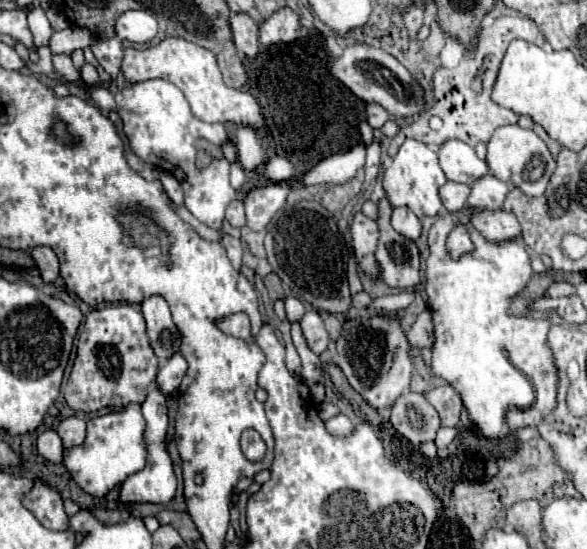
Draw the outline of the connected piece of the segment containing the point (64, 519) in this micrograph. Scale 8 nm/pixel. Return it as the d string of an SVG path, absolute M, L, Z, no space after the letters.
M42 482L34 484L34 488L22 498L22 504L26 504L26 508L40 520L44 528L68 530L68 516L64 512L60 494Z

